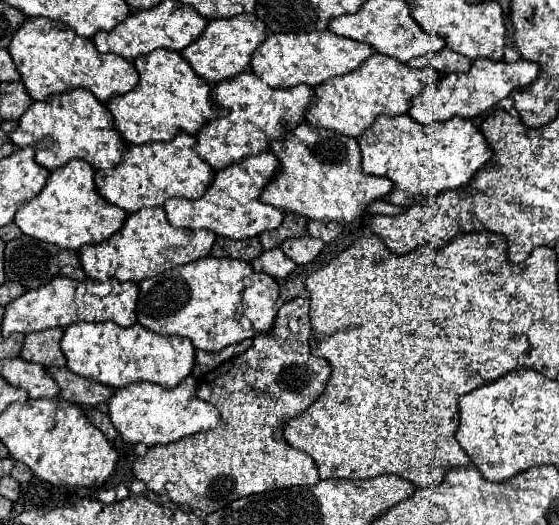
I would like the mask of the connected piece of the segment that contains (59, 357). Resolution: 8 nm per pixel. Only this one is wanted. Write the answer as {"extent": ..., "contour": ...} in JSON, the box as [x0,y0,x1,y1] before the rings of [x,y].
{"extent":[21,327,67,363],"contour":[[[53,327],[39,333],[29,333],[25,339],[25,347],[21,351],[21,357],[33,363],[67,363],[63,357],[63,351],[59,347],[63,339],[63,329]]]}

